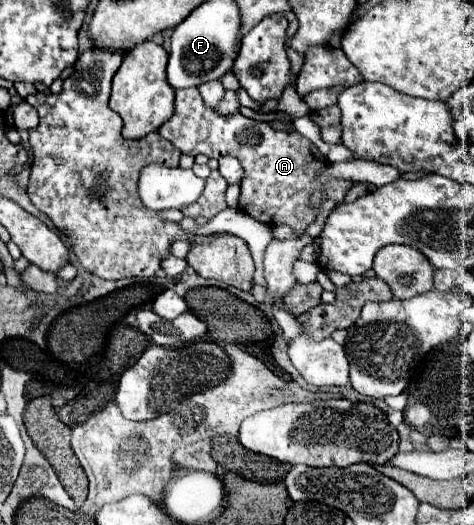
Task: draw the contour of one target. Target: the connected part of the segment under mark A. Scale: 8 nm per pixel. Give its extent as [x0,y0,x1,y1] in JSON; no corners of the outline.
[159,87,353,235]

